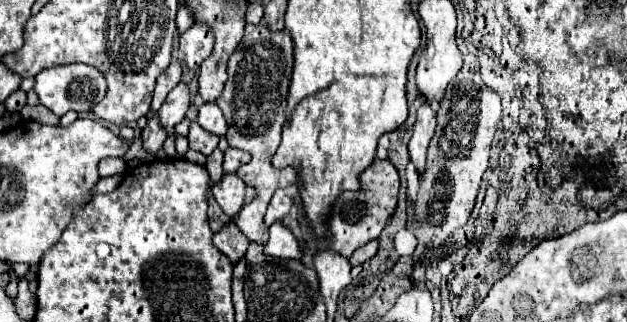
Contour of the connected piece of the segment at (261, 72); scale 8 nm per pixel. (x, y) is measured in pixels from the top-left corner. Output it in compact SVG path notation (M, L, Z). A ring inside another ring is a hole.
M265 22L247 24L245 36L237 50L229 60L229 80L217 98L217 106L223 110L225 120L229 122L227 140L229 146L247 150L253 158L249 164L237 170L237 176L257 188L257 200L245 204L235 218L235 224L241 232L257 244L265 244L269 238L267 226L263 222L265 208L275 190L283 186L291 186L297 182L297 170L287 166L283 170L273 168L271 158L281 142L281 128L285 124L285 108L287 108L287 92L293 72L293 38L281 30L273 32Z

